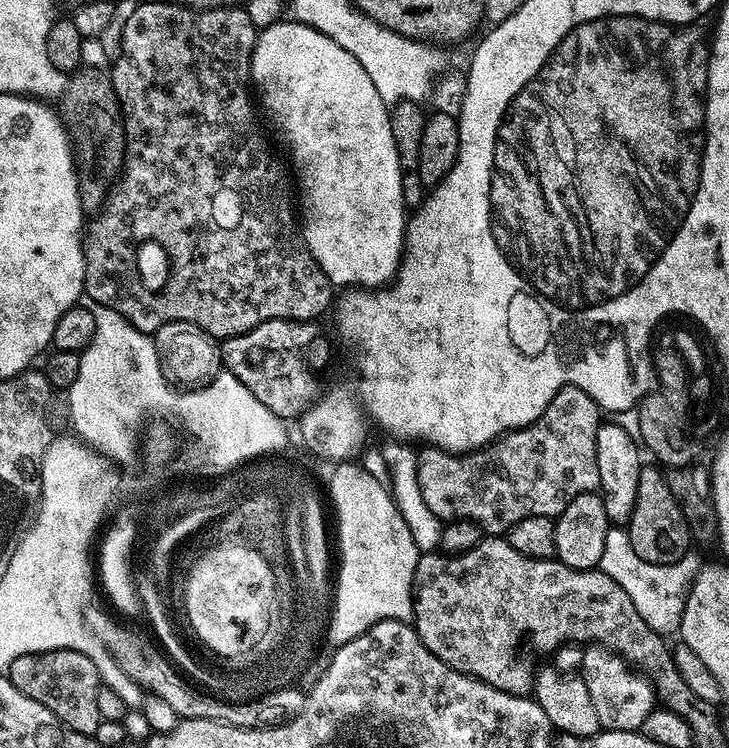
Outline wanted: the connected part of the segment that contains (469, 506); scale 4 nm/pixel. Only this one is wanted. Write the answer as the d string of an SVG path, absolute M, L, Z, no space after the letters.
M574 386L559 388L542 414L525 428L513 428L496 437L490 444L471 452L446 452L443 448L424 446L416 453L418 486L426 506L442 522L473 520L488 534L504 534L522 518L559 516L578 494L595 492L598 482L596 442L602 423L602 409L586 390Z

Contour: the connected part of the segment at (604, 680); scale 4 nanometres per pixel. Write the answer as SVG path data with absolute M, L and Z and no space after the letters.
M592 644L582 658L579 671L598 712L601 729L610 732L640 730L647 716L657 707L658 697L652 680L637 671L623 656L612 652L609 648Z

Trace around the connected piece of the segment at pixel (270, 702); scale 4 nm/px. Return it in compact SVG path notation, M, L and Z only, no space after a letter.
M108 616L91 617L90 627L110 650L118 666L122 666L123 672L129 678L134 678L136 685L143 688L145 693L162 698L166 706L174 706L174 714L180 720L213 720L239 728L272 728L275 724L287 724L304 708L305 693L299 692L299 687L296 686L274 690L262 698L241 704L232 704L229 700L205 694L199 687L189 683L171 659L159 647L156 649L142 633L131 632L130 629L115 624Z

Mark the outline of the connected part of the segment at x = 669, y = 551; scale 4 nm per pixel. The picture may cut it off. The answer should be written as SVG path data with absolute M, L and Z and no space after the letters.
M641 467L638 474L638 496L634 498L634 508L628 519L626 531L629 544L639 558L650 563L674 563L690 551L690 537L686 518L682 518L682 510L670 494L667 475L659 467Z

